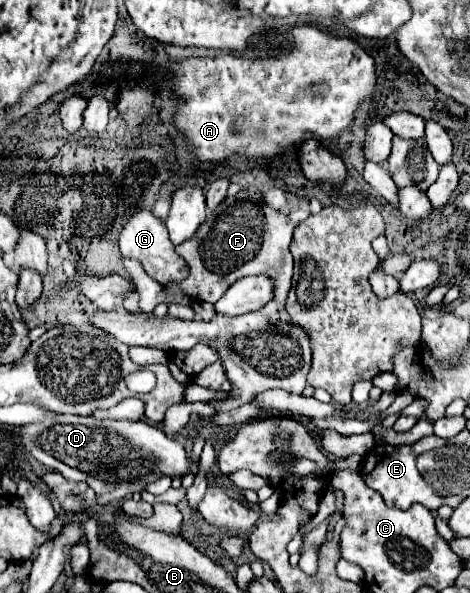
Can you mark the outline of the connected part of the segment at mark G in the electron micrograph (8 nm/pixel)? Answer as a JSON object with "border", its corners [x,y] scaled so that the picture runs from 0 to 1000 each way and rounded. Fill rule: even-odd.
{"border":[[[300,354],[291,361],[279,364],[279,371],[266,378],[257,398],[253,398],[253,422],[266,435],[279,435],[279,438],[291,438],[304,455],[334,476],[343,476],[347,482],[364,479],[364,476],[385,476],[402,465],[402,449],[398,442],[372,425],[372,415],[368,408],[360,405],[355,398],[355,384],[351,378],[330,368],[321,358],[313,354]]]}

